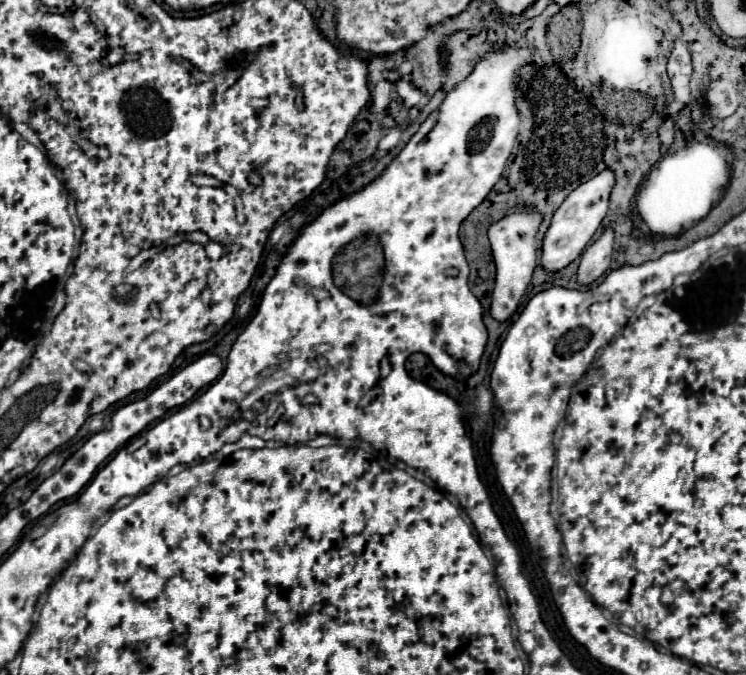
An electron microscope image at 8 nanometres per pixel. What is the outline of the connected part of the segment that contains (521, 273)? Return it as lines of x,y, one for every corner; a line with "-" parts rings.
523,209
517,213
509,213
489,229
489,243
493,251
493,261
497,267
495,289
493,289
493,303
491,303
491,317
497,321
507,321
515,313
521,303
521,297
531,281
533,269
537,267
537,241
535,233
539,229
541,217
531,209

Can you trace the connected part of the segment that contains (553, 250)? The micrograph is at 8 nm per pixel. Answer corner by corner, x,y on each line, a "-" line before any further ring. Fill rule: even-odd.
603,171
601,175
593,177
587,183
581,183
555,211
551,225
543,237
543,251
541,251
541,267
549,273
565,269
573,259
577,259
587,243
591,241
593,233
599,229
607,207
609,207
609,193
613,187
611,171

